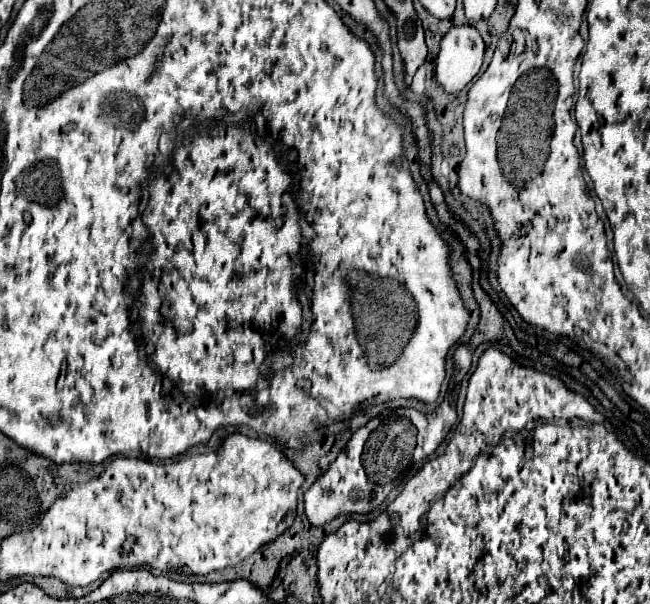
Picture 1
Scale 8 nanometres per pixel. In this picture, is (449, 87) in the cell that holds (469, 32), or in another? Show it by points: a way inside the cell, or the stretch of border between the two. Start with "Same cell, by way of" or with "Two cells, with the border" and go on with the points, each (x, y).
Same cell, by way of (462, 40)

